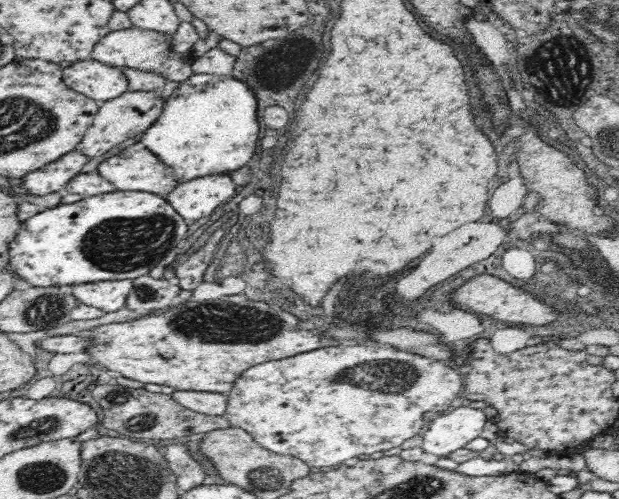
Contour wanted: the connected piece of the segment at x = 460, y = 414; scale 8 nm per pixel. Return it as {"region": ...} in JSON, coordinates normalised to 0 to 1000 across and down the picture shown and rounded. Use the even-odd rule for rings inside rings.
{"region":[[[743,814],[729,818],[698,840],[698,848],[680,870],[685,908],[721,916],[779,868],[785,838],[777,822]]]}

